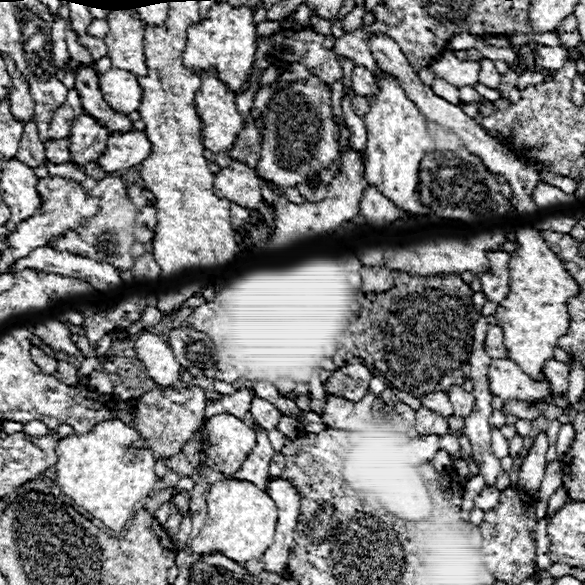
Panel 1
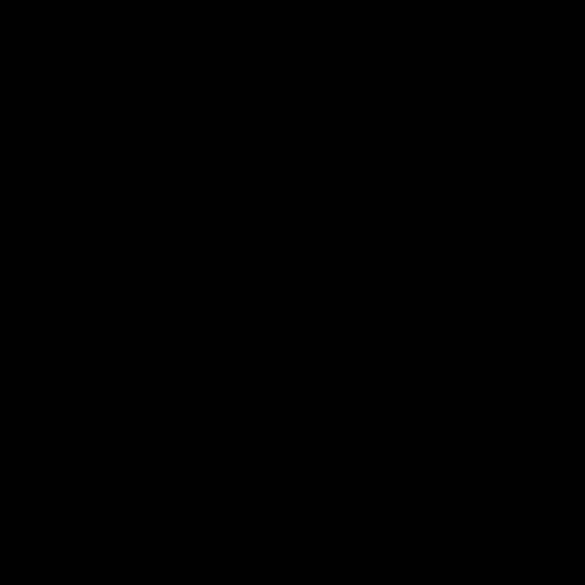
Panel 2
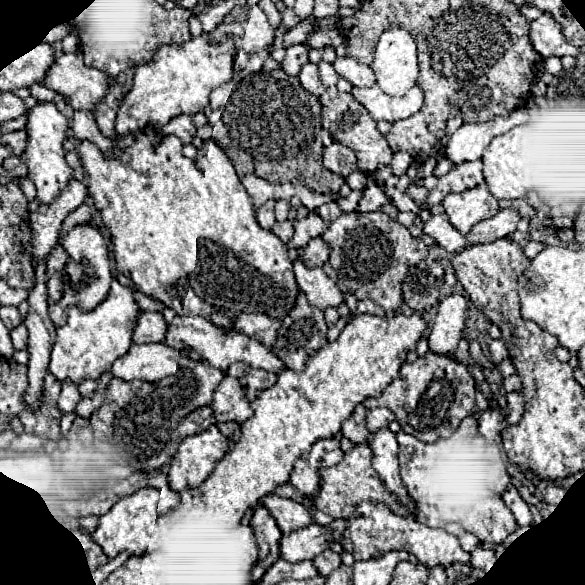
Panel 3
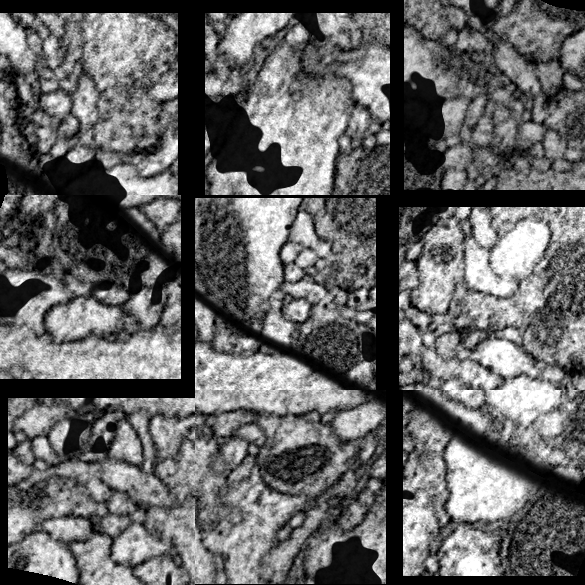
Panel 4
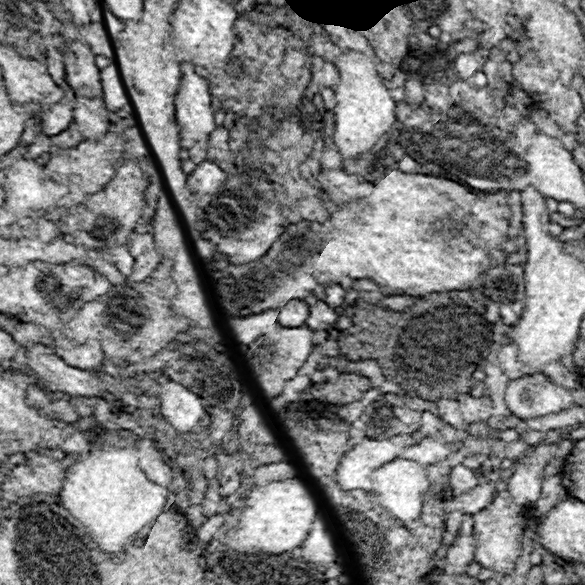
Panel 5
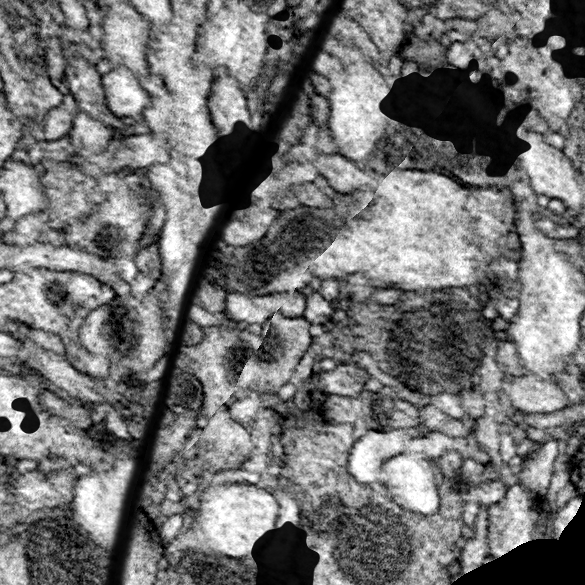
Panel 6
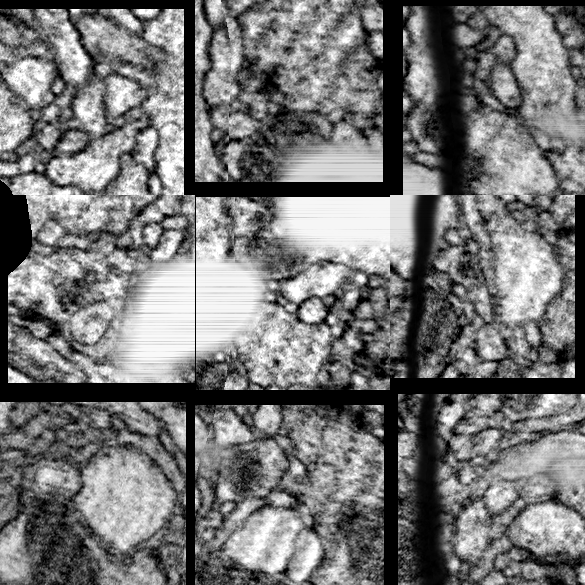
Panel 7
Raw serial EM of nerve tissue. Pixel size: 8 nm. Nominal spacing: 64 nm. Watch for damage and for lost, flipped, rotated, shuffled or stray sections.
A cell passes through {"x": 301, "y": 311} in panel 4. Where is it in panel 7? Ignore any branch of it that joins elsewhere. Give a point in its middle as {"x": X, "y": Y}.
{"x": 313, "y": 312}

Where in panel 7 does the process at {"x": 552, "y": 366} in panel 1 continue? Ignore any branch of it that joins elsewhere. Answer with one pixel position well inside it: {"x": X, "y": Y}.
{"x": 516, "y": 338}

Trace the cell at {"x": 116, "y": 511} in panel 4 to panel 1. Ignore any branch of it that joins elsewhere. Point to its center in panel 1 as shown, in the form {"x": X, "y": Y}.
{"x": 56, "y": 152}

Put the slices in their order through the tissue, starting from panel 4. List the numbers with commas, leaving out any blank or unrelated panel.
4, 3, 1, 6, 5, 7

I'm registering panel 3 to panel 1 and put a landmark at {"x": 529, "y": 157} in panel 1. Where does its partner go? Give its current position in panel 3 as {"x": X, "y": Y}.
{"x": 20, "y": 229}

